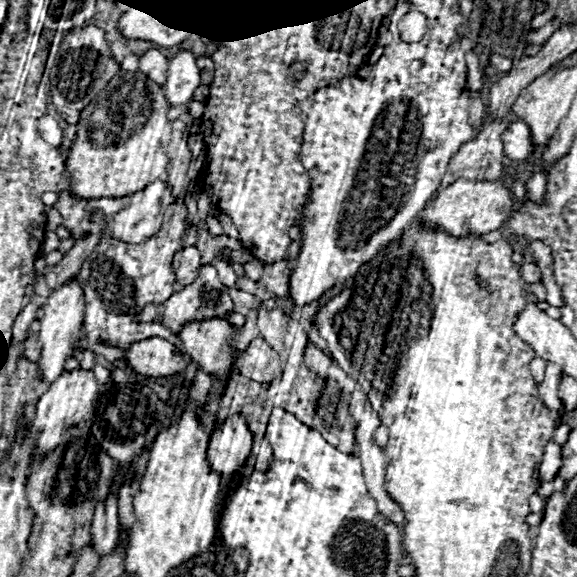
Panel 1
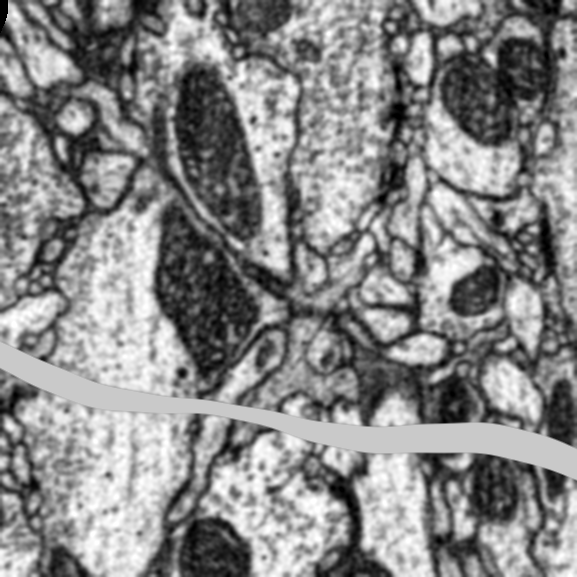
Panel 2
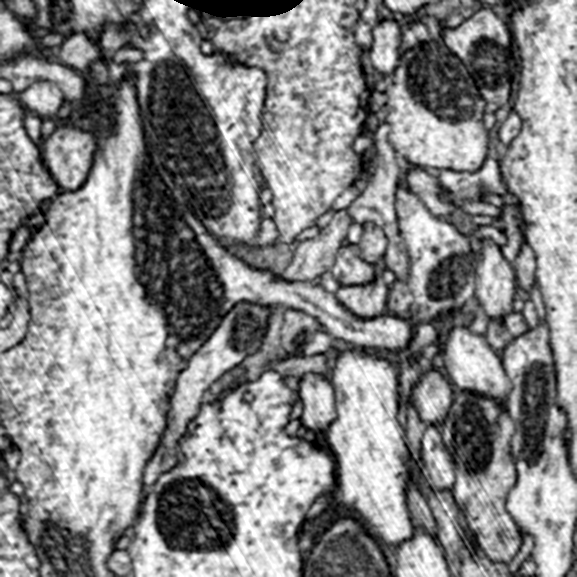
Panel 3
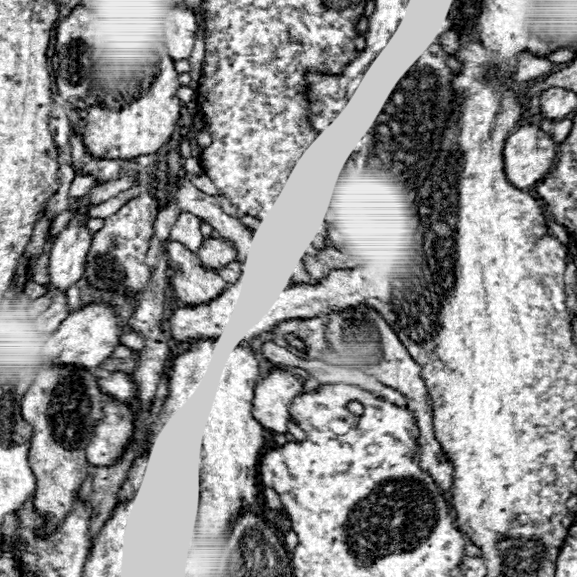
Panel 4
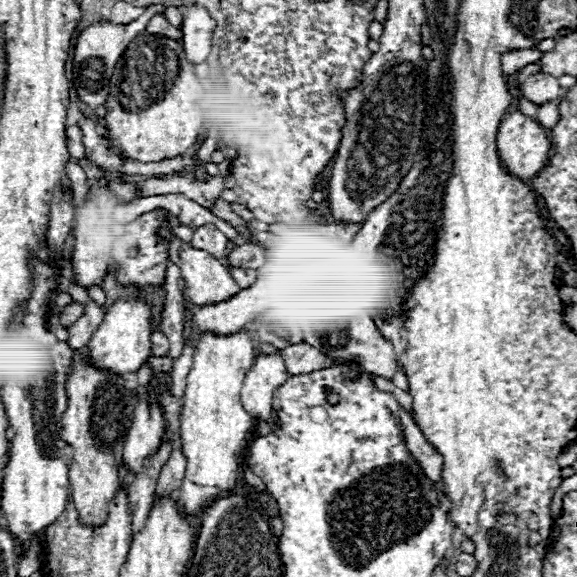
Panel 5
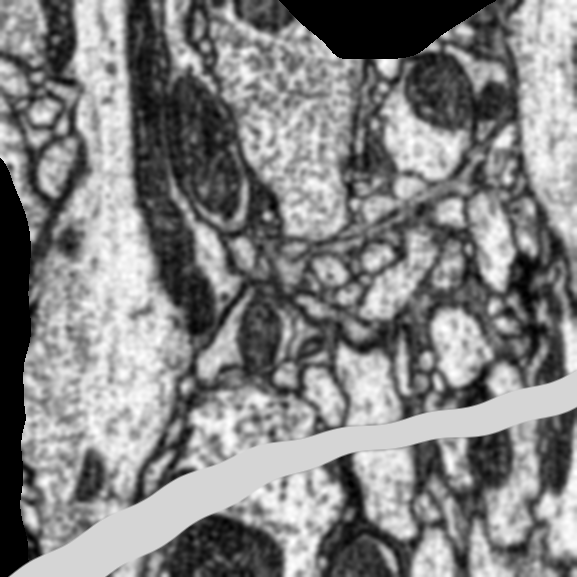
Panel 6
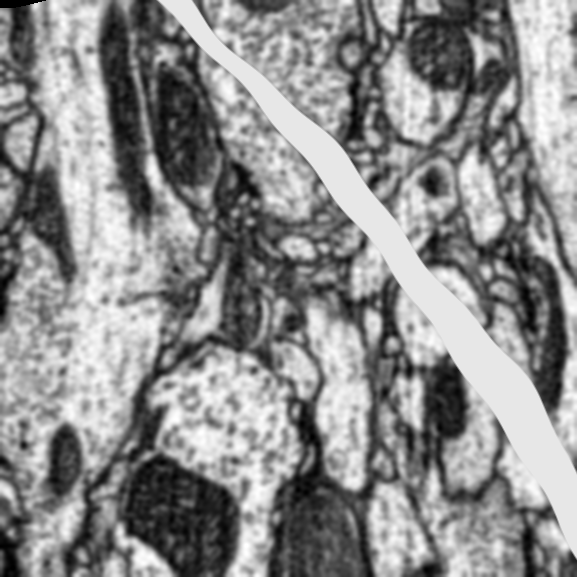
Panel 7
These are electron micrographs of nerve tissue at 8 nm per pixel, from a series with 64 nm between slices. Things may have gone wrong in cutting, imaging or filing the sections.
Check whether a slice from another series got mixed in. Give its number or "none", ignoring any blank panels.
none

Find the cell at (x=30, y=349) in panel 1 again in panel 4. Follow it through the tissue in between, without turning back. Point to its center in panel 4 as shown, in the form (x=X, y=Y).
(x=37, y=306)

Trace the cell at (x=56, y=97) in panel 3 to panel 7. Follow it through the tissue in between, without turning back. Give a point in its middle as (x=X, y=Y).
(x=13, y=93)

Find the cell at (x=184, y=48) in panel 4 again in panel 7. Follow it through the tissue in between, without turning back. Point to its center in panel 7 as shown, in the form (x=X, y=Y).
(x=388, y=2)

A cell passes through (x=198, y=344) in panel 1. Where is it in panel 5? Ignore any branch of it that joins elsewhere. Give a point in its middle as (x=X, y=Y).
(x=207, y=282)

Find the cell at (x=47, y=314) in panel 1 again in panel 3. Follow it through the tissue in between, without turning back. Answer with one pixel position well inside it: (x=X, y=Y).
(x=495, y=279)

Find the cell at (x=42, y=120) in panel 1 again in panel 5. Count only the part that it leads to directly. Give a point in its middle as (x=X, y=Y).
(x=73, y=135)

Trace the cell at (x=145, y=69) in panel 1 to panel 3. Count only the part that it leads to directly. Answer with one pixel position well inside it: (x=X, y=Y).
(x=420, y=34)

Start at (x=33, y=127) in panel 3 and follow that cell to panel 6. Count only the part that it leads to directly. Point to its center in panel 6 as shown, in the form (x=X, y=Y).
(x=36, y=138)

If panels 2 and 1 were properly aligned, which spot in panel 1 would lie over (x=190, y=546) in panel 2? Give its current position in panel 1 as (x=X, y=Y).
(x=381, y=540)

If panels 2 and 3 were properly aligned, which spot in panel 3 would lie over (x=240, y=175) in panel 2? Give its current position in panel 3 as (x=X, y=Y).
(x=212, y=164)

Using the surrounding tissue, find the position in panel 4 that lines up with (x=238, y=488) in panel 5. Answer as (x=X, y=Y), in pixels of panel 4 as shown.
(x=256, y=496)

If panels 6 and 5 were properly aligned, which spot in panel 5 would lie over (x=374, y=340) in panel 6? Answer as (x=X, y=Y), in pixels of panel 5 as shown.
(x=217, y=317)

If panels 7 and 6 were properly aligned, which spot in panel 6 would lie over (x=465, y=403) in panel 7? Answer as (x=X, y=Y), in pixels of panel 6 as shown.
(x=508, y=437)

